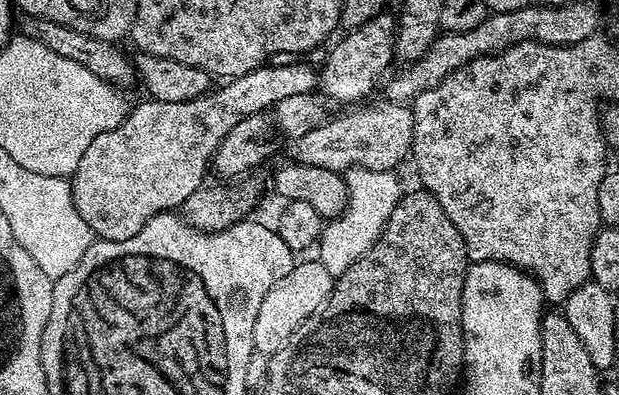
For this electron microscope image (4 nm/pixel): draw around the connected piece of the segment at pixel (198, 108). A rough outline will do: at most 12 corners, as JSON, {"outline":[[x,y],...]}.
{"outline":[[261,66],[190,102],[135,105],[70,177],[99,239],[134,238],[205,183],[222,138],[317,91]]}

